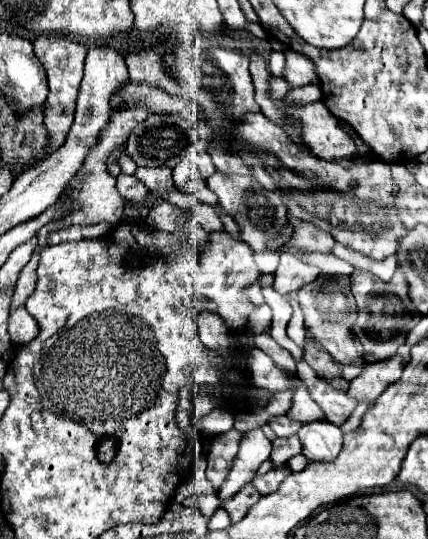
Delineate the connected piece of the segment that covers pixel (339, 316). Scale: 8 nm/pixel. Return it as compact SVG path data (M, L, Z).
M322 278L310 284L314 292L308 292L307 286L297 290L298 300L305 317L306 331L314 337L336 360L344 364L360 362L362 346L356 344L350 333L355 323L356 304L350 294L350 278Z

